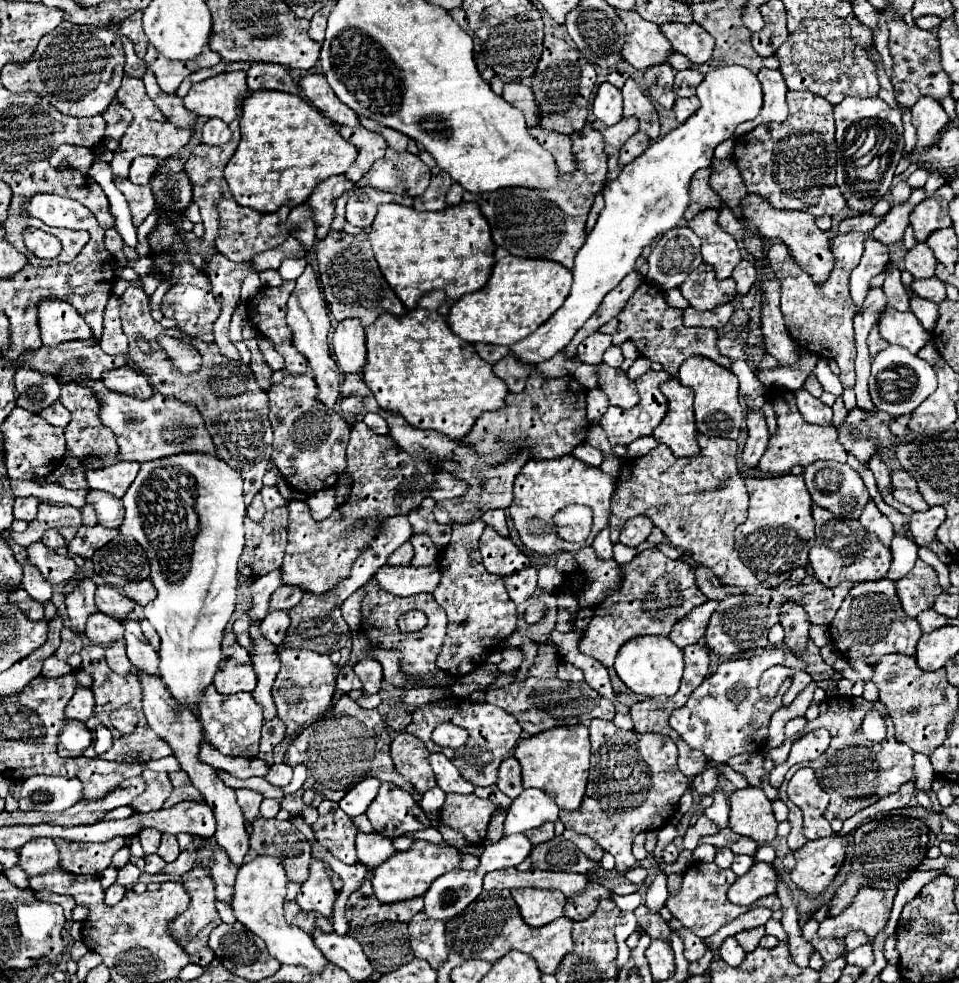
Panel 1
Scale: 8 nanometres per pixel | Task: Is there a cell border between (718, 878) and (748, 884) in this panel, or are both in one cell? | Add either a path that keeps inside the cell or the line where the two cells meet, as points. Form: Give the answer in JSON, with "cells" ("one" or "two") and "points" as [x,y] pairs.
{"cells":"two","points":[[738,876],[728,892],[729,901],[735,905],[749,906],[762,897],[776,893]]}

